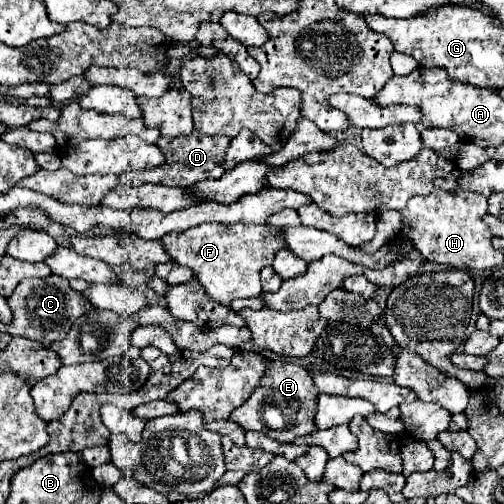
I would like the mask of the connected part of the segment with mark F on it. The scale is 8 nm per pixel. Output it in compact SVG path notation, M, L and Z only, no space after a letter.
M202 223L190 227L182 233L170 233L162 238L165 249L172 261L186 265L194 271L200 285L206 293L220 305L230 305L238 297L256 297L262 293L260 271L266 265L272 265L276 251L288 247L280 235L280 227L274 225L220 225L220 223Z

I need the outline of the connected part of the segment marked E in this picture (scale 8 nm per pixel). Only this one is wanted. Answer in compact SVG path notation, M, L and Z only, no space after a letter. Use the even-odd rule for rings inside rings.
M270 361L266 375L260 379L260 385L254 389L254 393L238 407L232 411L230 419L240 423L246 431L260 431L280 443L290 443L294 441L298 435L310 435L312 431L318 431L316 423L314 423L314 415L316 415L316 401L318 401L318 387L312 383L310 373L306 371L306 367L298 365L298 363L288 363L288 361ZM266 407L276 407L282 417L284 417L284 425L282 429L272 429L266 419L264 419L264 411Z

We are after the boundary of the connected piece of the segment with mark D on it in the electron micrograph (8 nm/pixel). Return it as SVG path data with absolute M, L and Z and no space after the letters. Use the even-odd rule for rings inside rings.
M191 133L188 136L176 137L176 139L158 139L158 147L164 151L166 161L164 165L152 169L152 171L134 171L134 173L126 173L122 175L122 181L130 183L130 185L142 185L142 183L162 183L168 187L190 187L198 181L204 179L220 179L224 175L224 169L220 165L222 153L226 151L230 139L224 135L202 135L202 133ZM136 177L136 183L134 183Z

